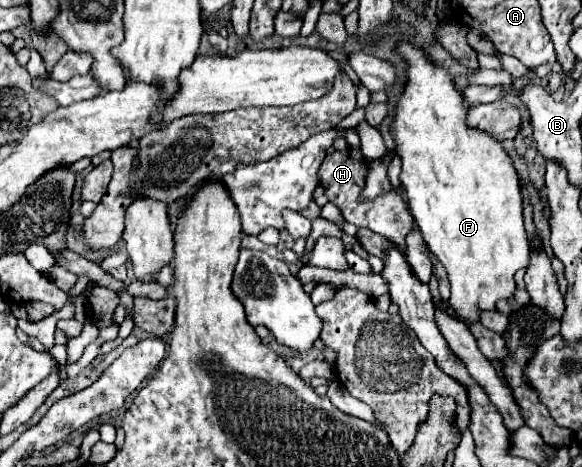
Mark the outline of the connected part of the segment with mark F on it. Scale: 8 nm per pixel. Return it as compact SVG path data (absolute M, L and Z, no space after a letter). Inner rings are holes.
M407 41L399 43L399 51L409 61L409 81L401 99L397 101L397 115L393 117L391 125L393 139L397 143L397 155L403 161L401 183L423 239L447 271L451 283L449 307L453 309L455 317L473 325L479 323L483 311L497 311L497 301L511 299L515 295L515 273L525 269L531 257L523 227L523 197L519 177L499 141L465 125L465 103L461 93L453 87L453 77L447 73L447 69L433 65L423 51L413 49Z

